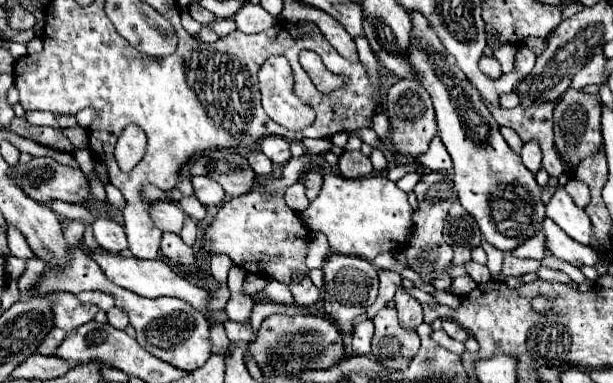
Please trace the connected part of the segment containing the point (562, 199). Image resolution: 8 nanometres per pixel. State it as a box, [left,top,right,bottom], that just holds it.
[547,172,593,244]

